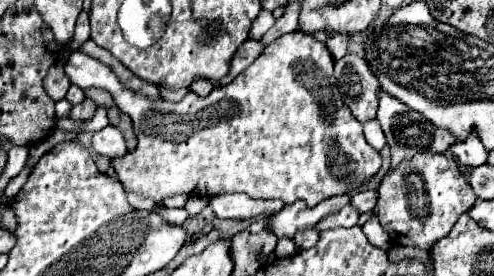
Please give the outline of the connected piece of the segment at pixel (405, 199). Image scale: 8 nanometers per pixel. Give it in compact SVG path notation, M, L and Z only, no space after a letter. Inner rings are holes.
M418 152L410 160L402 160L394 170L388 170L378 194L378 218L390 238L400 246L418 246L426 250L444 238L460 214L468 212L476 202L474 190L460 172L458 162L434 152Z

